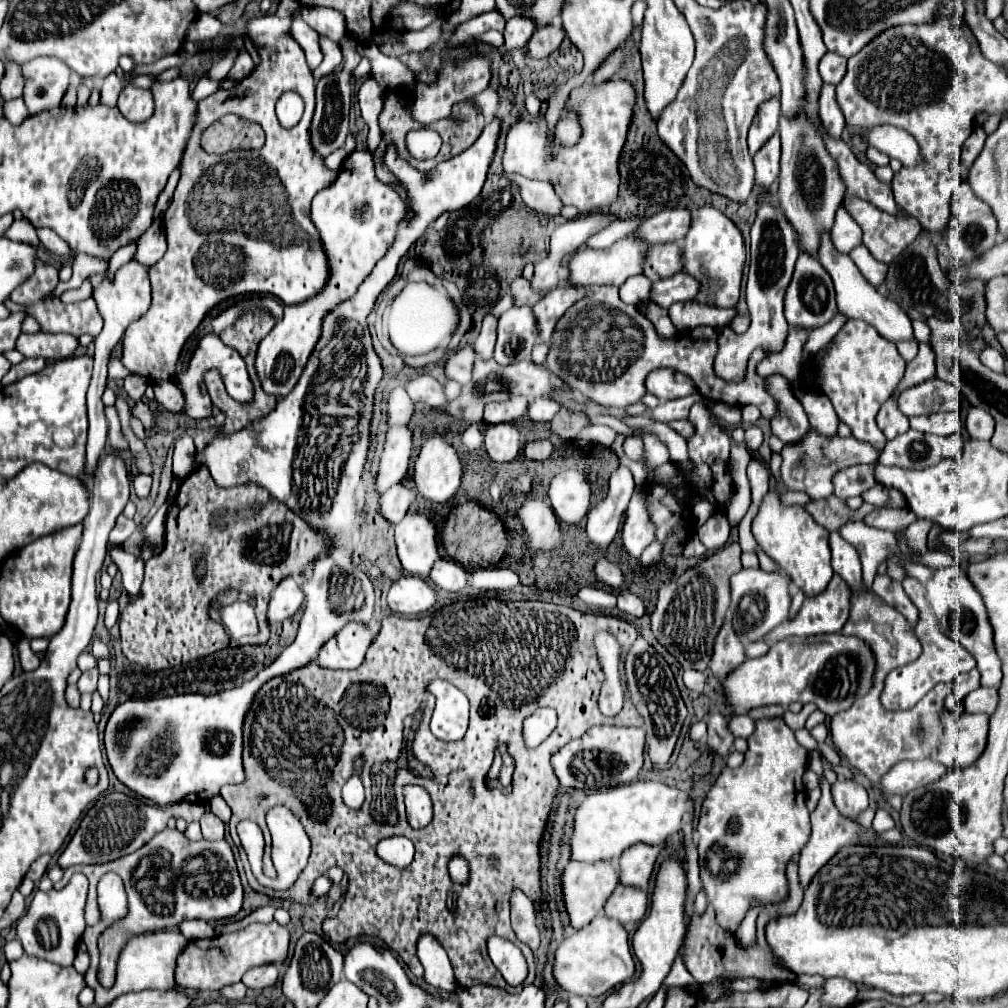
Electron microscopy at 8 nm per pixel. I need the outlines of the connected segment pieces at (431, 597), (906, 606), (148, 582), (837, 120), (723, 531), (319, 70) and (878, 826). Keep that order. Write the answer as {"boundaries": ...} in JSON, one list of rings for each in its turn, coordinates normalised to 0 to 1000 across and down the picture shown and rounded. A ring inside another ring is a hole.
{"boundaries":[[[[399,571],[387,581],[385,601],[389,607],[415,611],[421,605],[425,605],[433,597],[433,593],[435,593],[435,587],[429,581],[425,581],[419,573]]],[[[869,569],[865,585],[885,603],[889,603],[905,621],[909,621],[911,615],[911,605],[903,597],[903,593],[897,589],[893,577],[885,575],[881,569]]],[[[202,462],[190,466],[187,470],[187,474],[181,478],[175,498],[167,504],[163,546],[155,554],[145,558],[145,569],[143,569],[139,593],[131,595],[131,599],[127,599],[119,607],[119,639],[121,639],[123,651],[129,657],[139,659],[141,663],[165,665],[171,661],[187,659],[190,655],[196,655],[196,653],[216,647],[220,643],[236,641],[234,635],[228,635],[222,629],[222,623],[218,619],[208,617],[208,613],[206,613],[208,597],[214,591],[218,591],[218,587],[224,587],[226,583],[244,587],[254,593],[254,613],[258,619],[258,627],[254,631],[242,633],[242,639],[262,639],[266,635],[264,597],[268,595],[268,587],[280,573],[302,567],[304,562],[308,560],[308,554],[312,554],[312,550],[315,550],[315,546],[319,546],[319,542],[315,542],[315,534],[312,534],[312,530],[308,530],[308,526],[304,526],[304,520],[298,518],[298,514],[290,506],[286,506],[278,498],[272,498],[272,494],[268,494],[268,490],[264,490],[264,486],[256,486],[256,482],[216,484],[212,480],[208,468]],[[252,500],[260,500],[260,508],[256,512],[236,514],[234,506],[238,506],[240,502],[246,504]],[[218,514],[224,520],[222,524],[214,522]],[[198,556],[202,556],[205,562],[204,571],[200,575],[196,575],[192,569],[193,561]]],[[[817,83],[813,89],[813,117],[821,135],[833,139],[833,133],[839,123],[837,123],[837,113],[827,95],[827,85],[823,83]]],[[[706,510],[702,518],[692,526],[694,538],[702,544],[702,548],[710,548],[712,544],[720,542],[722,530],[724,530],[724,522],[720,510]]],[[[317,36],[317,46],[322,56],[319,63],[310,70],[314,78],[325,75],[327,71],[331,71],[331,67],[339,62],[339,52],[337,52],[337,46],[335,44],[331,44],[325,38]]],[[[873,800],[873,802],[869,804],[869,810],[867,810],[867,815],[865,815],[865,821],[867,821],[869,825],[877,825],[877,823],[887,821],[887,813],[885,813],[881,802]]]]}

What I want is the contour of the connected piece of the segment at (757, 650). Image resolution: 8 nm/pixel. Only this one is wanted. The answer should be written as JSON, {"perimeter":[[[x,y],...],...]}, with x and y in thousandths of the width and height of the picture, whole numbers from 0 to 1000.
{"perimeter":[[[750,635],[750,637],[744,637],[742,641],[740,641],[740,651],[742,653],[754,653],[754,651],[758,651],[760,647],[762,647],[762,639],[760,637],[756,637],[756,635]]]}

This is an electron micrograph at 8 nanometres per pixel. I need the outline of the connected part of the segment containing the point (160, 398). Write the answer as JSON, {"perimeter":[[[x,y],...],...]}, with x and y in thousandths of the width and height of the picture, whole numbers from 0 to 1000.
{"perimeter":[[[155,379],[153,389],[155,389],[155,399],[161,401],[163,407],[169,407],[171,411],[173,407],[183,409],[183,393],[181,387],[177,387],[175,379]]]}

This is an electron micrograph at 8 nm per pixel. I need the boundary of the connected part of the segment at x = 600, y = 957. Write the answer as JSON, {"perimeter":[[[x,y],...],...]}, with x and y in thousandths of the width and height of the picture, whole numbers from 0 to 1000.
{"perimeter":[[[593,907],[583,919],[556,935],[548,952],[548,968],[563,986],[573,986],[579,990],[601,986],[611,976],[629,968],[629,950],[625,946],[623,925],[613,913]]]}

